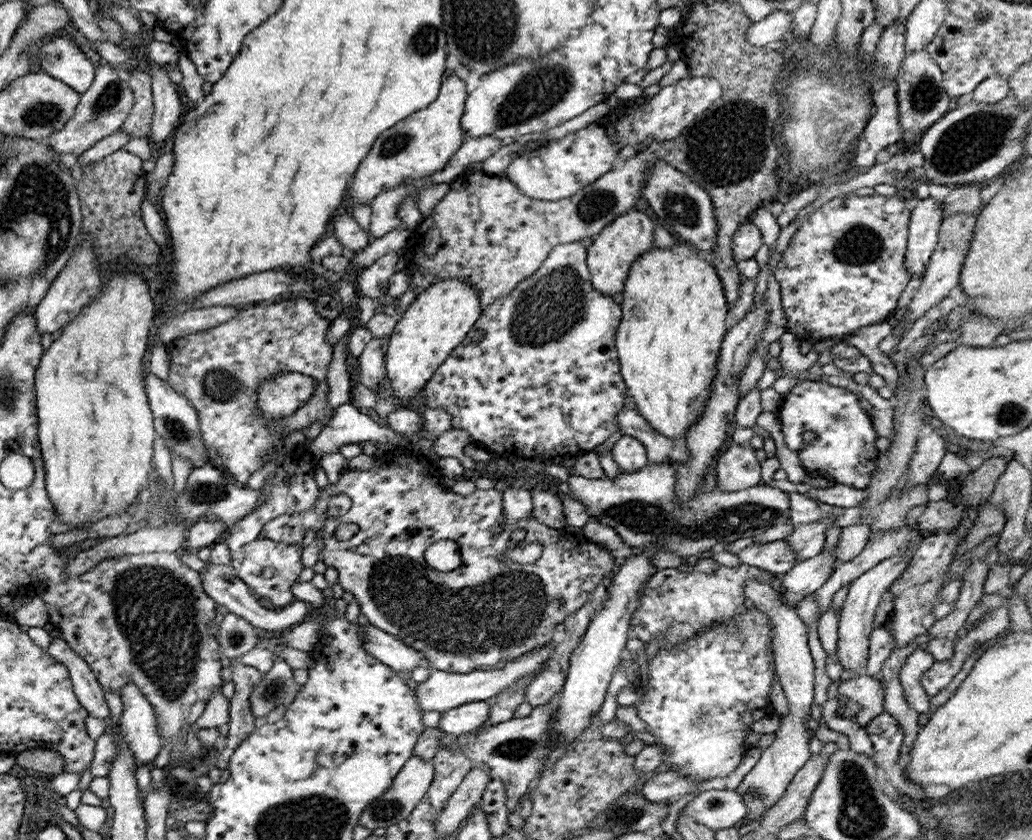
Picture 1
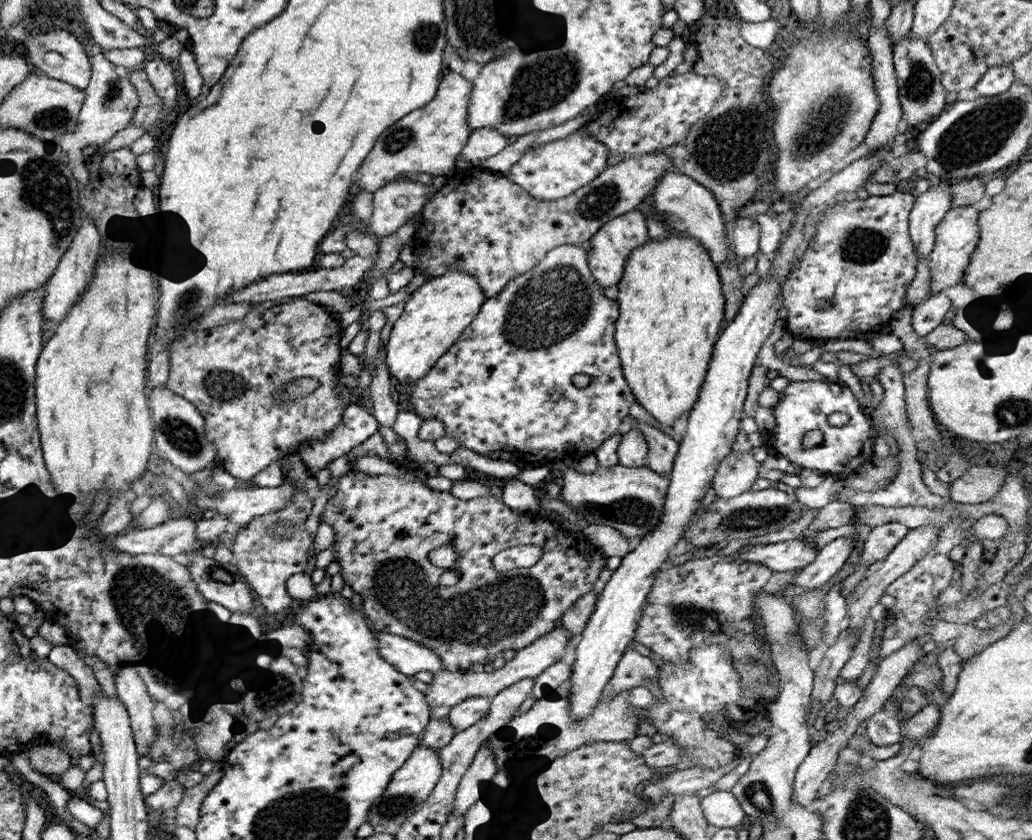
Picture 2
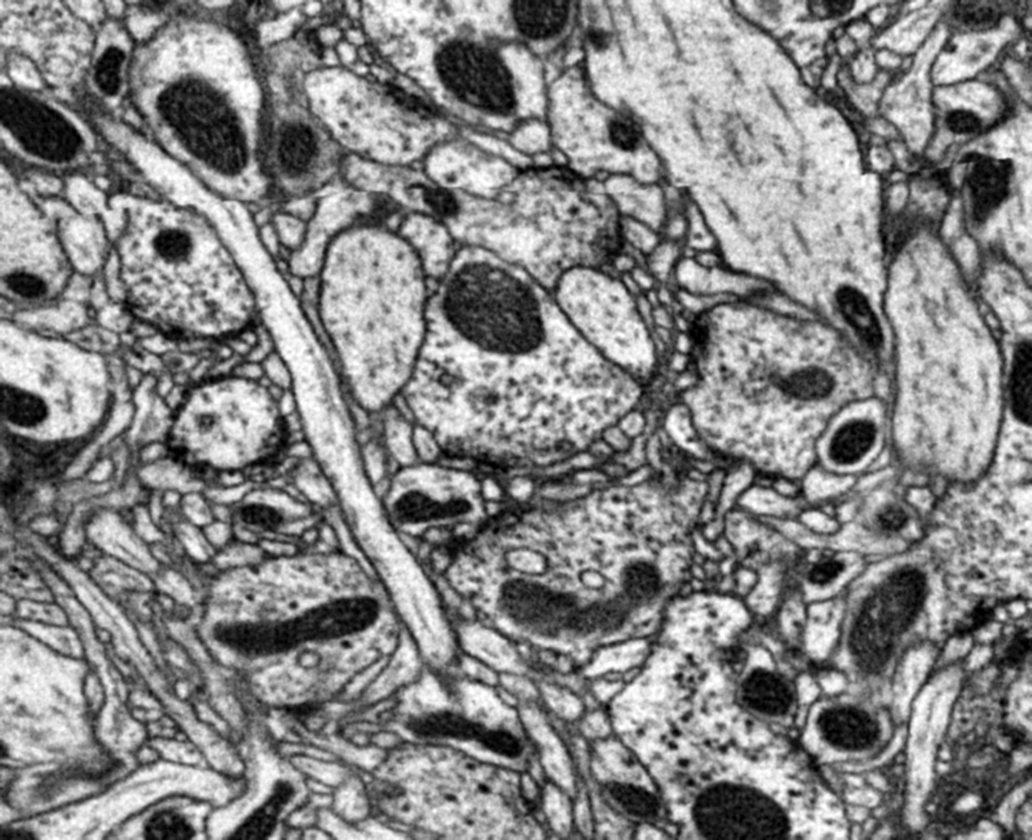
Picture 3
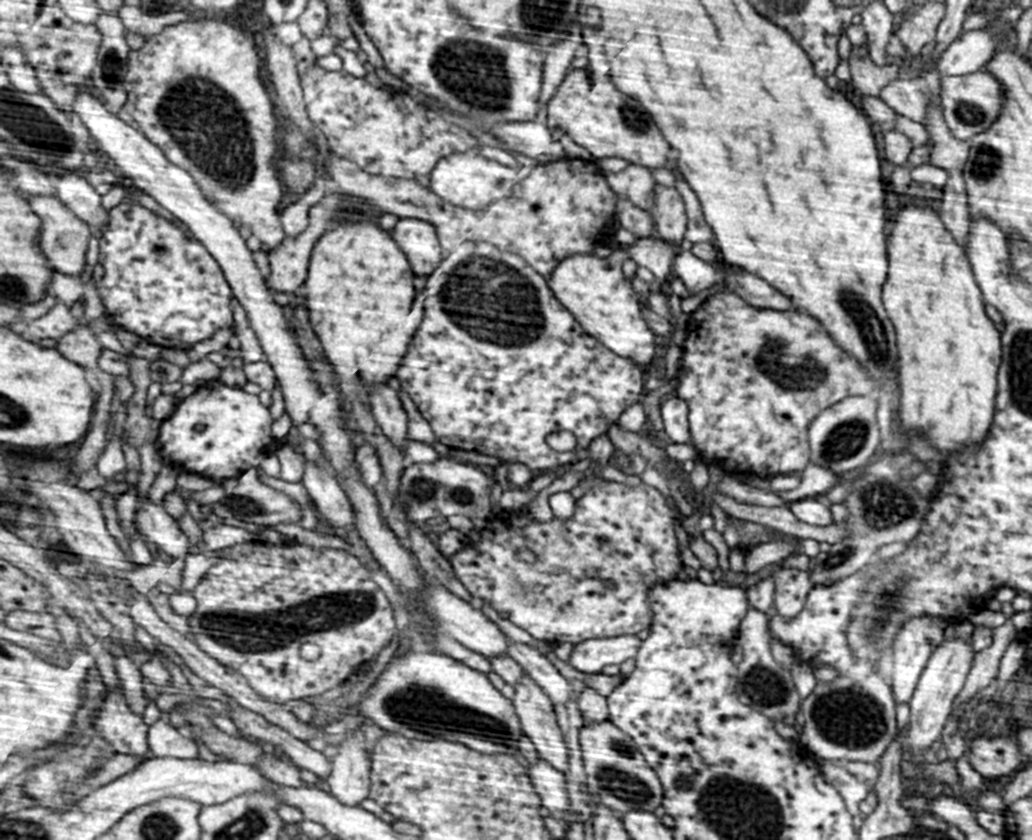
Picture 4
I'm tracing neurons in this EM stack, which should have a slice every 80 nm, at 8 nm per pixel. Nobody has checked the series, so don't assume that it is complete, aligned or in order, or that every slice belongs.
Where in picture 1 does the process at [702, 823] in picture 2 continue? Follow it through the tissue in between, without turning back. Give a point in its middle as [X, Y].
[702, 839]

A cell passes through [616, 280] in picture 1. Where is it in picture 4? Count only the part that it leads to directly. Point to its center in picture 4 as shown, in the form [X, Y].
[420, 242]

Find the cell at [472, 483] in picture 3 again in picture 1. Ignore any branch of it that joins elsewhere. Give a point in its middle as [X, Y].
[641, 506]

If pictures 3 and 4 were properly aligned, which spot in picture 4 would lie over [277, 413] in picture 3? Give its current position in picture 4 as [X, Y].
[262, 421]

